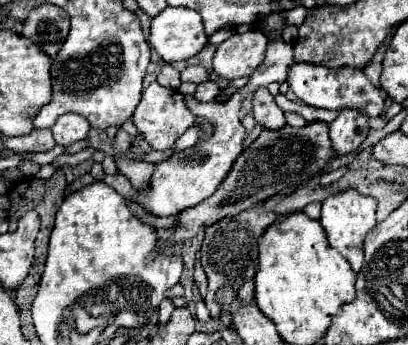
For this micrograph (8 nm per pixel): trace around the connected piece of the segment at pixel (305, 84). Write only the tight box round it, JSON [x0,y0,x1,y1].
[288,64,386,116]

